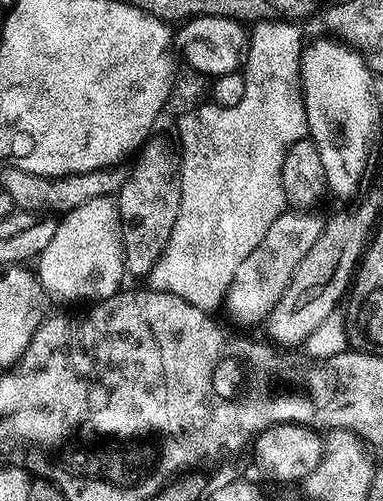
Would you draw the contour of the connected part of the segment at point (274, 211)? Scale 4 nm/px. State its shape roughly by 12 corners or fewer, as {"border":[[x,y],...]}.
{"border":[[256,22],[243,99],[176,118],[179,219],[147,276],[220,310],[309,131],[300,24]]}

